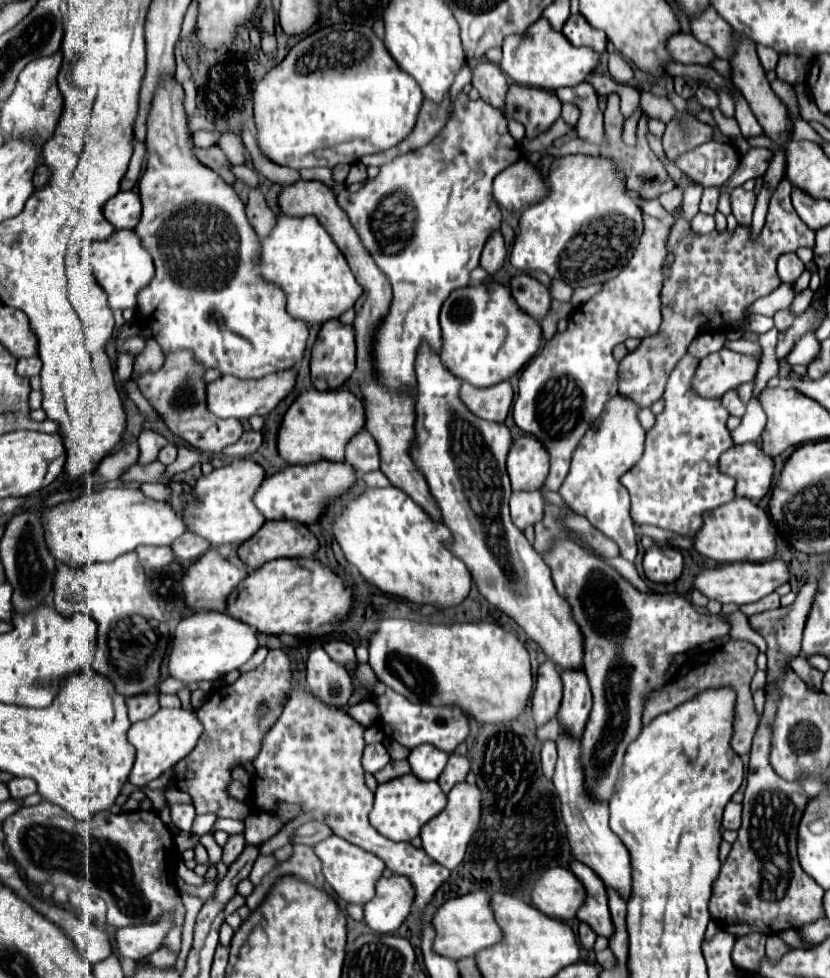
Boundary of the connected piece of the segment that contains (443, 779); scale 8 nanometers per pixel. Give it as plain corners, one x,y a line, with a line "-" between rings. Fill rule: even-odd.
451,753
449,763
447,763
445,771
439,775
437,783
439,783
439,787
443,789
443,793
449,793
453,785
457,785
457,783
465,781
467,773
469,773
469,759
467,759
467,757
459,757
459,755

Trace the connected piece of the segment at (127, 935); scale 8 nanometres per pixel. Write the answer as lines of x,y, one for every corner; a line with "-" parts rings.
161,919
161,923
153,923
145,927
119,929
115,935
115,945
117,945
119,955
131,961
139,961
151,955
153,951
161,947
161,935
165,935
165,927
169,927
169,923

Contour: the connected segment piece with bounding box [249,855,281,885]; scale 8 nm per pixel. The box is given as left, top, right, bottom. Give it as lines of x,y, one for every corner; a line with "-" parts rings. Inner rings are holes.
261,855
261,857
255,861
253,871
251,871
251,875
249,875
251,883
253,883
253,885
261,885
261,879
263,879
267,873
271,873
279,863
281,863
281,861
277,861
275,857
263,857
263,855

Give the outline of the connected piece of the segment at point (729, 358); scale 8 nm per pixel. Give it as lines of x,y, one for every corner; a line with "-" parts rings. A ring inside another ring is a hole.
723,347
721,351
701,359
693,385
697,387
699,395
723,397
723,393
733,387
753,383
759,363
759,355
743,355

